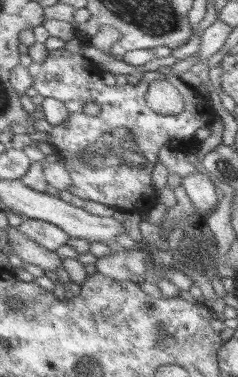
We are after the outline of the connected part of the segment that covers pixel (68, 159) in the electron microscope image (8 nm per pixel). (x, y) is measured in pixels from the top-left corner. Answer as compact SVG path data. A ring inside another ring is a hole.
M64 48L47 51L47 57L43 63L32 63L28 67L32 78L32 87L43 97L53 97L64 103L68 109L68 118L59 125L52 126L49 131L53 147L57 156L64 160L65 167L72 177L70 191L75 197L97 201L114 209L135 209L148 211L158 201L152 184L152 171L157 164L158 154L162 147L168 147L175 152L182 152L189 147L195 137L195 132L201 127L209 127L216 119L216 112L209 104L208 97L205 97L191 86L183 82L176 75L163 75L159 71L147 71L138 75L138 85L115 85L109 87L103 83L104 72L93 62L86 59L84 55L75 55ZM156 80L167 80L175 87L184 99L184 108L177 115L159 115L148 105L145 99L149 83ZM88 103L96 103L99 106L97 115L83 113L83 108Z

